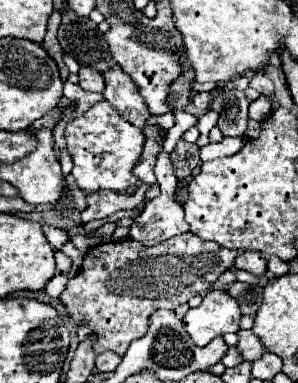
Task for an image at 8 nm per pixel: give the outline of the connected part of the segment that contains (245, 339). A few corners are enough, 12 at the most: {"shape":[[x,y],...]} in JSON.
{"shape":[[240,330],[238,350],[252,362],[266,348],[252,330]]}

